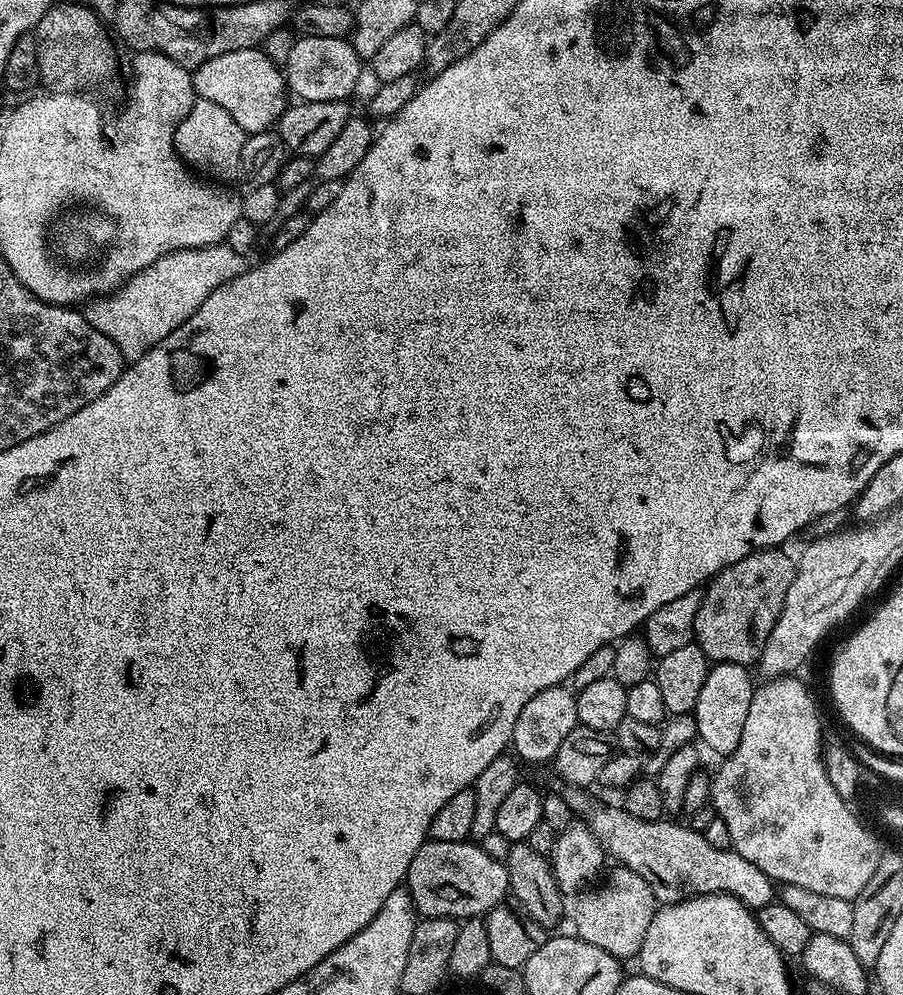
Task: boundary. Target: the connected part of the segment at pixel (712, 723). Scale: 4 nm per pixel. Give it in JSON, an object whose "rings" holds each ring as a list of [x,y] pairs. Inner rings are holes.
{"rings":[[[716,662],[709,667],[706,682],[702,682],[702,694],[698,694],[698,702],[694,713],[696,735],[699,743],[717,752],[720,758],[729,756],[738,750],[738,742],[742,742],[742,729],[746,726],[746,714],[750,714],[750,702],[754,691],[752,676],[743,664]]]}

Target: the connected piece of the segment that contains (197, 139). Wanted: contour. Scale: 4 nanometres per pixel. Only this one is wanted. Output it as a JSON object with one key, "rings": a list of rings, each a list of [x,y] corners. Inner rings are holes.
{"rings":[[[198,98],[190,114],[178,121],[172,144],[176,148],[176,155],[193,173],[204,178],[216,178],[212,176],[224,176],[239,169],[245,139],[242,126],[238,126],[238,122],[234,122],[234,118],[230,118],[222,106]]]}

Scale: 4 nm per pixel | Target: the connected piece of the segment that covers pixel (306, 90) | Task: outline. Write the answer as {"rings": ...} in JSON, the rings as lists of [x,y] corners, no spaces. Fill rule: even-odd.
{"rings":[[[301,35],[286,65],[286,83],[293,97],[301,101],[330,102],[348,100],[360,80],[360,55],[347,39]]]}

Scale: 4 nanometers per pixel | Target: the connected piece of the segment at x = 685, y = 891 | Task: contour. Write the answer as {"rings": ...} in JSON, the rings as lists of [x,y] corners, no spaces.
{"rings":[[[564,784],[558,795],[567,802],[570,811],[587,824],[611,859],[613,856],[623,867],[646,878],[650,890],[661,905],[677,904],[692,896],[709,896],[719,892],[738,898],[753,910],[769,907],[773,903],[772,879],[762,874],[754,862],[746,862],[746,858],[737,852],[710,846],[703,832],[695,832],[683,823],[671,824],[668,818],[634,818],[634,814],[625,812],[623,807],[611,808],[608,804],[591,800],[585,789],[575,788],[572,784]]]}

